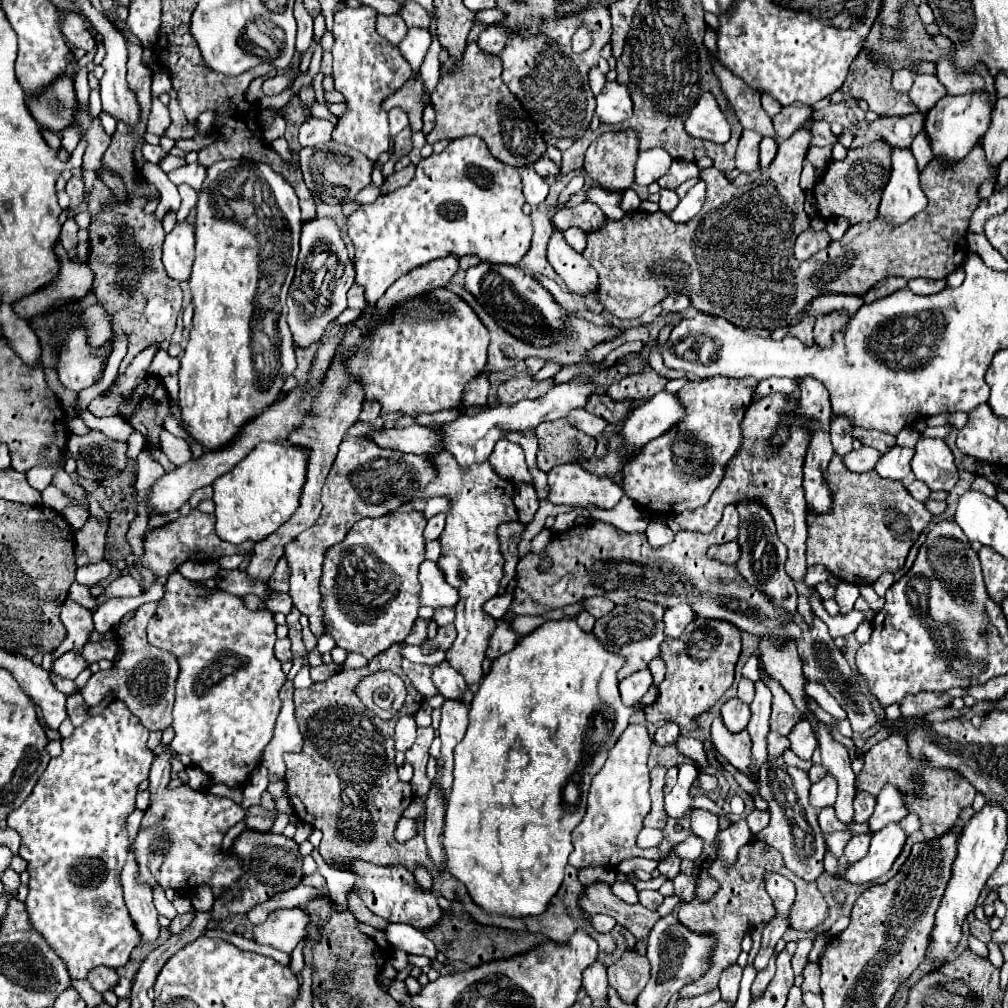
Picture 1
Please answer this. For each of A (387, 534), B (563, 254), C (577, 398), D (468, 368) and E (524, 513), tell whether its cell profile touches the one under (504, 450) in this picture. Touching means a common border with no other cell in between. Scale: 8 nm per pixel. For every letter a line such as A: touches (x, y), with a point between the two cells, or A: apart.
A: apart
B: apart
C: touches (494, 446)
D: apart
E: touches (524, 482)

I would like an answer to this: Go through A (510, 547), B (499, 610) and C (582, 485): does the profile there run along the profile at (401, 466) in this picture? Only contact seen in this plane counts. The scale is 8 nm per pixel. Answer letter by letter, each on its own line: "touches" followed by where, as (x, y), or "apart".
A: apart
B: apart
C: apart

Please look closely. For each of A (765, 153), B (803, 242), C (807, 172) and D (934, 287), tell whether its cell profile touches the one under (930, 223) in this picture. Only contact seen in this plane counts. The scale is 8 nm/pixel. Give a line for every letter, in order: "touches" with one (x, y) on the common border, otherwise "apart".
A: touches (773, 159)
B: touches (811, 255)
C: touches (799, 177)
D: touches (927, 278)

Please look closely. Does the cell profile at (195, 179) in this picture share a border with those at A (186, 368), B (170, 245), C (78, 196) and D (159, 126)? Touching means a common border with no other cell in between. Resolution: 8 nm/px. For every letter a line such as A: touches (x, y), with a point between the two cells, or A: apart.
A: touches (204, 180)
B: apart
C: apart
D: apart

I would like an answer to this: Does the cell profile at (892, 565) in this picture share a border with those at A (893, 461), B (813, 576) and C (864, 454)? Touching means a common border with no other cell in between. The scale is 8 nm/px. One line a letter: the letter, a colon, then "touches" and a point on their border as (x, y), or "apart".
A: touches (885, 477)
B: touches (822, 565)
C: touches (853, 471)

